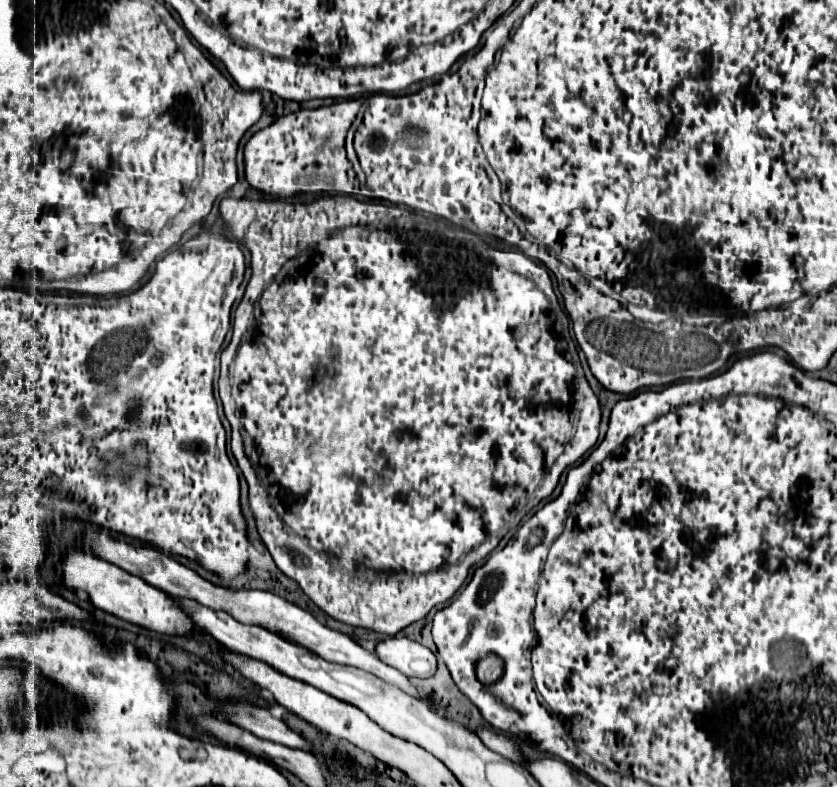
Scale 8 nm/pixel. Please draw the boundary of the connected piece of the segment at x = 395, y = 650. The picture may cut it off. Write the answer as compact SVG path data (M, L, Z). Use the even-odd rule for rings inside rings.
M410 638L382 640L376 646L376 654L382 662L394 666L410 678L430 678L438 670L434 652Z

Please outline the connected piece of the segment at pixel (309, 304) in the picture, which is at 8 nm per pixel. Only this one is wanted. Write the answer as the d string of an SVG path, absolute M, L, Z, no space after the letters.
M322 196L310 204L224 198L220 218L226 232L238 244L244 244L252 256L252 276L235 311L232 339L220 354L218 390L231 426L232 454L248 484L252 484L250 510L258 534L276 566L294 578L320 610L334 620L394 636L412 622L422 620L436 604L452 598L470 568L488 556L510 528L518 526L534 506L552 494L566 466L574 464L596 444L600 406L598 398L586 392L590 388L580 388L588 386L588 382L580 360L574 358L578 350L568 332L568 316L558 304L544 266L538 266L522 252L490 248L480 236L452 226L448 220L418 216L400 206L360 202L350 196Z

